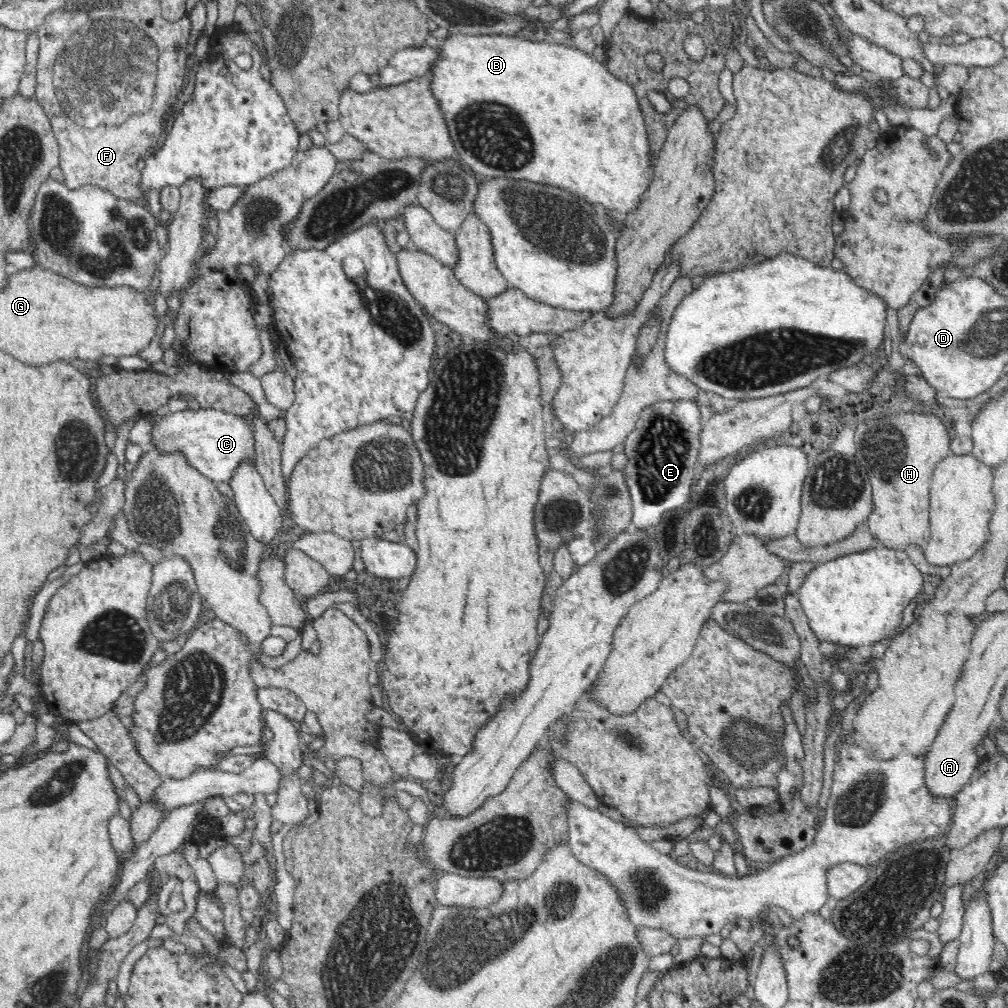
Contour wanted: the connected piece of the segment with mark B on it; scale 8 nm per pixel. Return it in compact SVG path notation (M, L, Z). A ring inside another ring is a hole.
M464 33L458 34L450 34L446 39L439 41L439 49L437 54L437 59L431 64L431 93L433 97L437 100L437 104L442 108L442 114L445 118L446 125L448 126L448 130L450 130L450 136L452 136L452 142L454 142L454 146L456 146L456 155L459 161L468 169L471 170L478 177L484 178L493 178L493 177L504 177L508 179L516 179L520 181L528 180L535 183L540 183L544 185L550 184L550 186L558 187L559 189L564 188L565 191L571 192L572 194L578 195L580 197L584 197L586 201L590 204L593 204L600 209L603 210L612 210L615 214L624 216L627 213L632 212L641 201L641 196L646 192L648 188L649 182L653 176L653 168L654 168L654 158L649 154L649 140L648 135L646 133L646 124L644 123L643 114L641 113L641 109L639 108L639 102L637 99L637 94L635 90L625 81L620 80L618 76L614 78L614 75L609 71L609 68L605 64L605 62L600 63L596 61L592 55L587 55L585 52L578 50L575 46L568 46L566 44L558 44L553 42L552 40L544 40L544 41L533 41L530 38L524 38L522 36L511 37L508 35L469 35ZM526 124L528 124L528 132L530 132L530 150L528 150L528 140L526 140Z

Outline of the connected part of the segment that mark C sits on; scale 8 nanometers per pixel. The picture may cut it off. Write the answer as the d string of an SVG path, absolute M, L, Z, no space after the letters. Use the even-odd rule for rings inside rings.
M200 408L177 411L157 419L159 421L151 436L153 448L156 447L160 453L182 451L187 462L214 483L228 482L234 477L237 467L245 461L254 464L257 462L254 431L245 417L221 410Z

